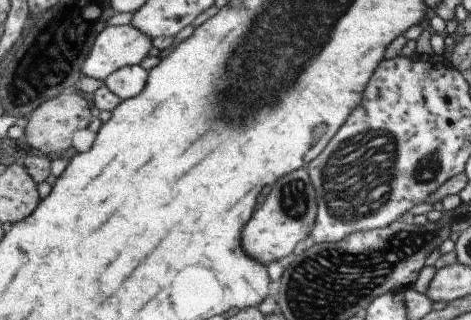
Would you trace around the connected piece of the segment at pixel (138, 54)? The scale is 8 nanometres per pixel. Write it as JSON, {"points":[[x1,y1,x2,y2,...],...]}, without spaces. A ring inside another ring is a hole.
{"points":[[133,24,107,26,93,44,83,76,105,81,125,66,139,65,154,46,152,37]]}

